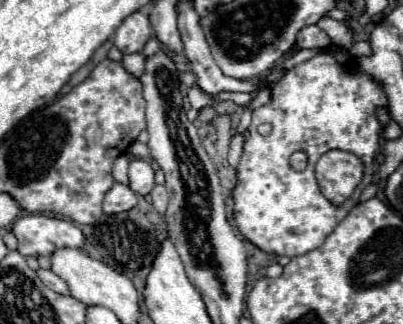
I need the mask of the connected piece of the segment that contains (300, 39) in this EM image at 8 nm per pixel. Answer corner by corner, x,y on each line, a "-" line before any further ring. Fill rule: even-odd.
305,26
297,34
297,46
299,48
325,48
327,46
327,34
317,26

